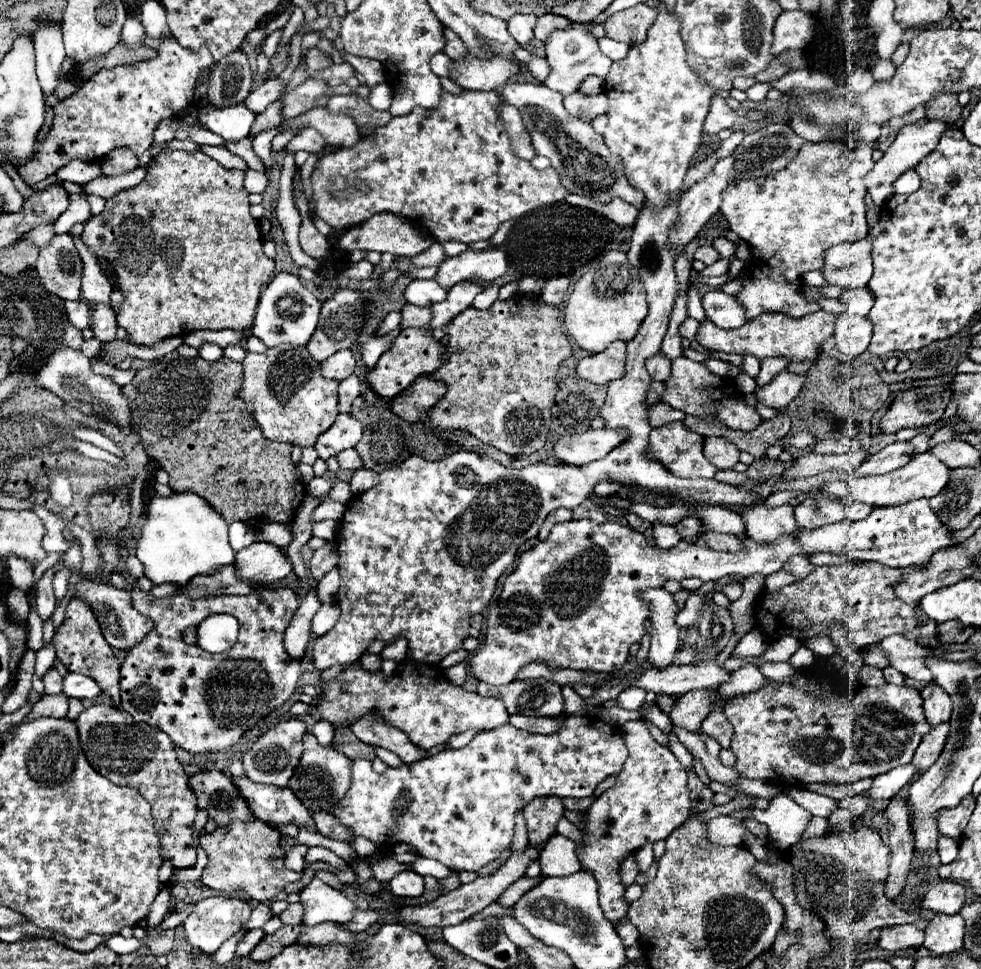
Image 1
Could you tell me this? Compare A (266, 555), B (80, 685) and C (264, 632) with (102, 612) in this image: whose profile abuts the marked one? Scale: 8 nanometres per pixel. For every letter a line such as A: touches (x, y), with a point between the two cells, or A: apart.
A: apart
B: apart
C: touches (144, 614)

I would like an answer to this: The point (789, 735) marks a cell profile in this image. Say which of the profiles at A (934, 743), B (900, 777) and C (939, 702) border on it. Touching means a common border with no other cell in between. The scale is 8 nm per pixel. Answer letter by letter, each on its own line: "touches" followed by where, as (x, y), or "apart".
A: touches (919, 744)
B: touches (891, 769)
C: touches (923, 707)

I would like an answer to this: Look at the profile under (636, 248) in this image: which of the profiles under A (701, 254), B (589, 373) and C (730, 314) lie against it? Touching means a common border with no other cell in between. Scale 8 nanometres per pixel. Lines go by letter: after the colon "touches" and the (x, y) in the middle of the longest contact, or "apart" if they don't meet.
A: apart
B: touches (624, 366)
C: apart

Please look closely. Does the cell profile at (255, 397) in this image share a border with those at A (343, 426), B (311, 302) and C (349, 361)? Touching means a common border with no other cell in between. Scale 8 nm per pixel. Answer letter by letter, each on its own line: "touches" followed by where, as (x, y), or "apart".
A: touches (325, 431)
B: touches (286, 344)
C: touches (326, 377)

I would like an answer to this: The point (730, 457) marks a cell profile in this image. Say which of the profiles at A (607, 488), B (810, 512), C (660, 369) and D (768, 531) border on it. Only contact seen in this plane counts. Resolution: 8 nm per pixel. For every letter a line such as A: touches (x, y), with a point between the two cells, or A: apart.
A: apart
B: apart
C: apart
D: apart

